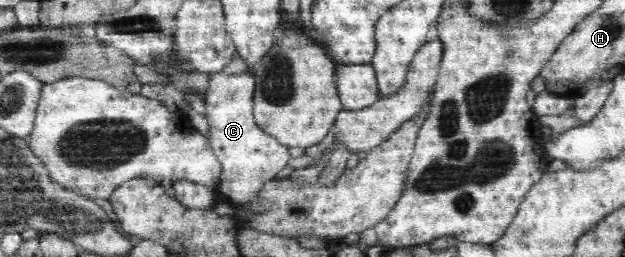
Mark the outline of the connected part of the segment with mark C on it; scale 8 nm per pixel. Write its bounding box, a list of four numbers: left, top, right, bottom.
[202,71,292,205]

